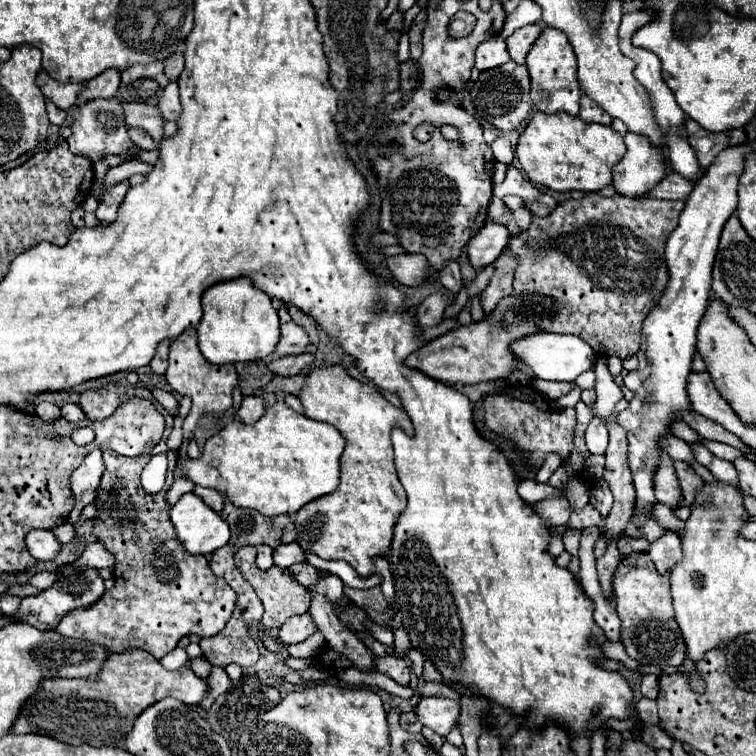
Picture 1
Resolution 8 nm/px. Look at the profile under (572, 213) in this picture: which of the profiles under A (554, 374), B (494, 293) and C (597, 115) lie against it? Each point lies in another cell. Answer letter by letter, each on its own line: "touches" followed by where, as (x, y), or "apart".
A: touches (573, 335)
B: touches (513, 268)
C: apart

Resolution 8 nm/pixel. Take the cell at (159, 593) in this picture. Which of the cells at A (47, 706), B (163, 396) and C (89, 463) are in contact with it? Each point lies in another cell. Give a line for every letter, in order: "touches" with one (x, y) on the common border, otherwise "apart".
A: touches (138, 648)
B: touches (164, 407)
C: touches (100, 477)

